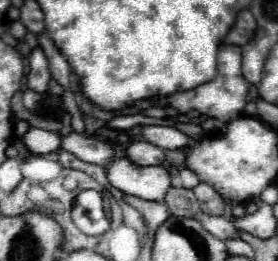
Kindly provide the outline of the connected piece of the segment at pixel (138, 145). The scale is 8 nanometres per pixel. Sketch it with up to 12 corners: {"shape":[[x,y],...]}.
{"shape":[[136,140],[126,150],[138,166],[164,162],[164,150]]}

